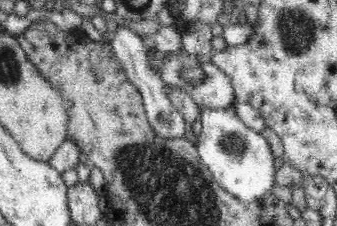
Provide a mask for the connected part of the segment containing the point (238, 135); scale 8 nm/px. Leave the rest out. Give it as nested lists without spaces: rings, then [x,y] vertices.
[[[230,104],[220,109],[203,108],[201,110],[202,130],[199,139],[195,144],[200,161],[208,168],[208,171],[214,177],[214,180],[220,184],[223,190],[226,190],[232,197],[245,205],[262,203],[266,200],[276,200],[272,195],[275,182],[276,164],[274,155],[270,150],[270,145],[260,133],[254,131],[244,124],[244,122],[236,115],[235,105]]]

